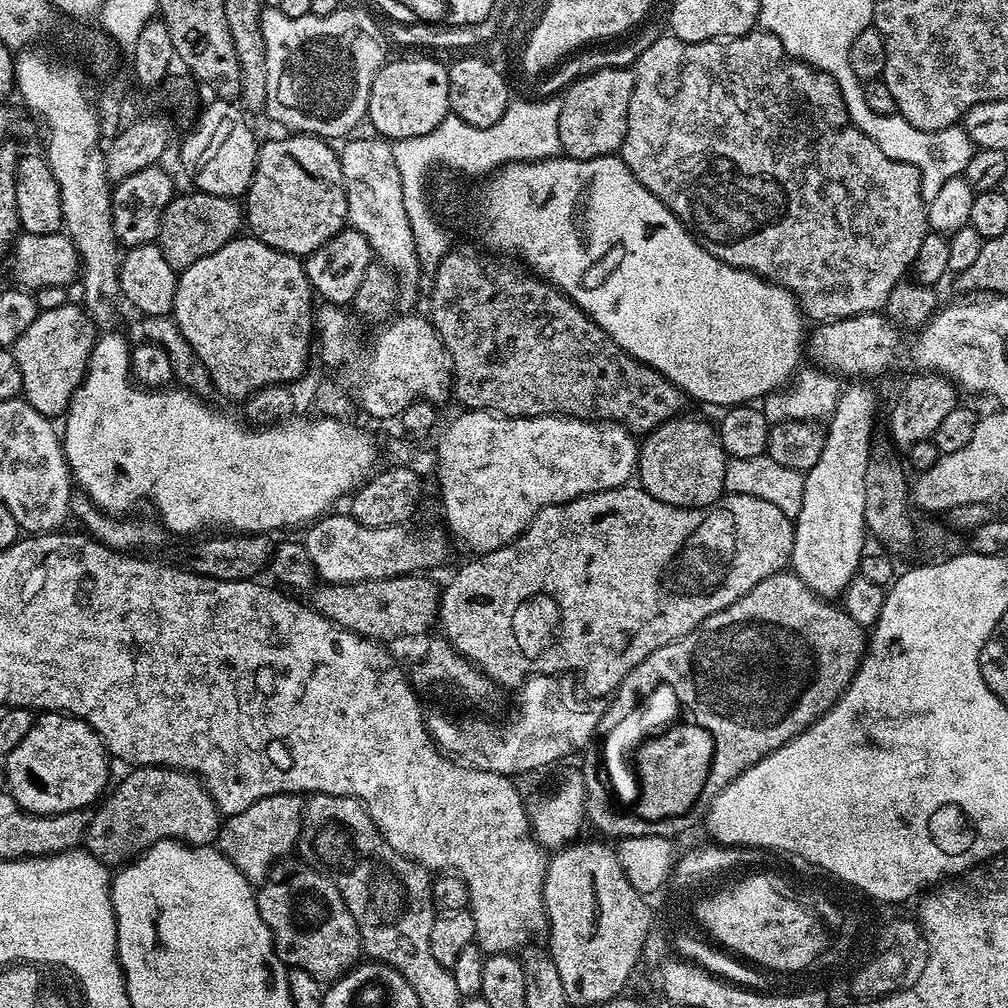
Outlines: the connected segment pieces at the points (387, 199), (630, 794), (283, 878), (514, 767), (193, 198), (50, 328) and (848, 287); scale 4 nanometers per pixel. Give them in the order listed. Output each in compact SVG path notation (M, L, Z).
M371 135L345 139L344 149L338 152L348 195L348 224L370 242L373 257L394 273L400 287L399 299L412 302L421 291L422 273L414 250L414 234L410 234L410 218L406 218L406 205L402 202L402 178L398 178L392 144L379 135Z
M659 684L658 687L652 689L648 695L643 697L643 700L634 708L623 721L618 722L605 737L604 744L604 768L608 776L608 782L615 794L621 801L621 805L633 805L639 797L639 778L636 770L632 767L631 754L644 742L648 737L662 732L670 725L675 723L675 720L680 714L679 700L677 694L670 686Z
M281 858L268 869L267 882L259 885L255 897L258 914L262 914L262 922L266 922L276 952L285 966L306 970L306 974L314 974L314 978L321 982L339 980L356 967L362 956L362 941L356 920L346 902L342 902L334 882L330 882L318 870L299 858Z
M533 674L524 681L519 689L520 701L516 709L509 714L508 720L501 724L487 724L484 720L476 720L473 724L455 724L448 716L427 717L428 732L432 735L432 741L445 756L469 767L478 770L486 770L494 774L519 778L523 772L536 772L547 764L556 764L575 752L580 752L596 736L596 728L601 714L604 712L604 704L596 698L583 698L579 700L576 692L567 684L567 679L560 676L541 676Z
M188 190L185 196L173 195L160 222L158 243L162 258L166 258L172 268L183 270L194 266L198 258L206 258L214 254L214 250L222 250L226 242L235 240L242 232L242 208L236 204L239 203L235 199L199 190Z
M69 302L54 310L37 311L34 322L26 326L14 345L18 370L22 370L23 399L49 418L67 413L72 395L88 373L88 359L96 344L97 325L87 311L76 304Z
M753 30L744 36L706 42L686 42L671 34L660 34L634 63L634 94L630 98L630 110L626 122L626 138L618 153L625 166L684 223L684 228L706 251L722 262L747 272L753 272L770 284L776 284L791 292L799 304L801 313L809 321L827 322L845 320L847 316L861 316L867 312L880 312L890 290L909 275L916 260L918 246L930 231L928 210L922 198L920 172L912 164L886 158L882 150L862 130L852 125L842 94L832 78L809 64L796 60L778 42L774 34Z

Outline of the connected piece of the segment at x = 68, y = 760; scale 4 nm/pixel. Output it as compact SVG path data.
M45 711L37 715L30 734L6 757L6 791L20 808L37 816L87 809L88 804L95 805L109 787L108 760L110 756L103 740L86 721L79 716Z

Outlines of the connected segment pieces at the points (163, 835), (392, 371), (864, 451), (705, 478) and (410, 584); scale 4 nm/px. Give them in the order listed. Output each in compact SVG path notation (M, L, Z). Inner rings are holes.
M136 766L129 772L132 773L116 789L113 787L99 801L95 809L97 812L91 813L86 837L86 850L91 856L95 856L105 866L123 866L159 840L180 840L183 844L193 846L212 846L217 843L222 813L216 809L211 794L202 787L199 776L194 776L191 772L181 772L179 768L155 766Z
M409 314L409 316L404 316L401 320L393 319L391 322L385 323L383 327L379 329L380 332L372 340L372 349L368 352L368 357L364 360L364 381L360 384L360 389L357 390L355 399L358 401L360 399L360 404L373 416L376 420L388 420L391 418L399 417L402 410L406 410L406 406L410 406L415 402L415 400L428 400L432 404L437 406L443 405L444 399L449 399L450 393L452 391L452 360L448 357L448 351L444 349L444 343L440 341L440 336L437 334L436 329L432 327L431 319L425 318L423 316L418 316L415 314Z
M852 382L849 384L852 385L850 385L849 388L847 385L847 387L841 391L840 400L836 403L836 408L832 411L831 417L827 421L822 454L818 458L818 462L815 466L804 476L805 493L802 494L802 508L794 519L796 533L794 534L794 542L792 543L792 559L790 561L791 571L795 572L798 578L802 578L802 582L806 582L806 586L810 586L812 592L816 592L819 596L825 598L836 598L843 593L844 588L851 582L852 577L859 573L860 559L866 554L866 548L864 548L864 538L866 539L866 527L864 525L864 519L866 518L866 495L864 493L866 491L868 458L872 452L874 443L874 435L872 436L872 431L876 428L876 392L872 388L867 388L867 386L864 385L867 383L864 382Z
M673 417L645 435L638 448L636 474L642 489L660 502L679 508L705 508L725 493L728 457L713 425L711 428L700 420L686 417Z
M424 574L391 576L389 580L363 580L353 584L321 583L307 593L307 603L330 623L369 640L389 642L399 636L420 636L437 623L441 589Z

